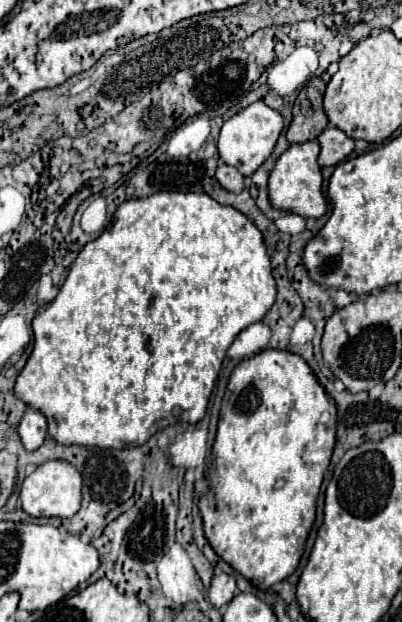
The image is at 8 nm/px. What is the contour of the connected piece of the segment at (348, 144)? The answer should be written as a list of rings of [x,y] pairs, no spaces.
[[[328,126],[318,136],[318,144],[320,144],[320,154],[318,154],[320,166],[336,166],[354,150],[354,140],[348,138],[336,126]]]

